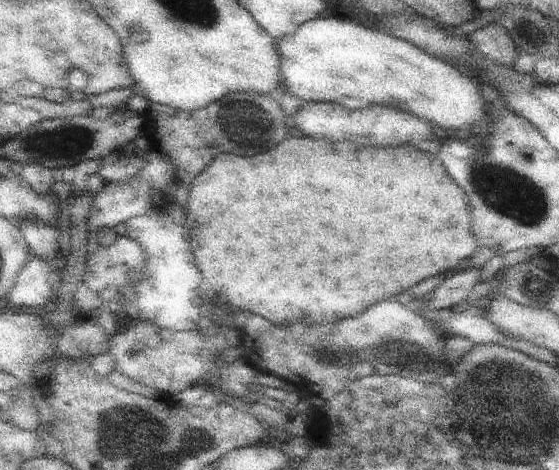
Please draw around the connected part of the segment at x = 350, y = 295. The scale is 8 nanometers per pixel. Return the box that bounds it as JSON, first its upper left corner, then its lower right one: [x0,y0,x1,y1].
[188,136,478,324]

